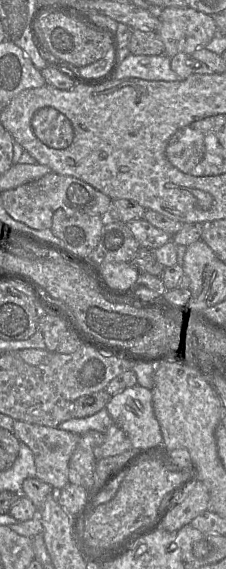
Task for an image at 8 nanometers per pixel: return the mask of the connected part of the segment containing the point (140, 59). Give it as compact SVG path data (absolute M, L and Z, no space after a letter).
M129 54L115 74L115 79L139 78L148 81L177 81L179 76L171 68L171 58L165 54L133 55Z

